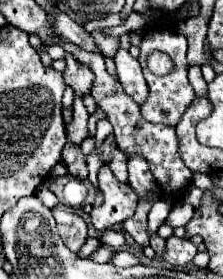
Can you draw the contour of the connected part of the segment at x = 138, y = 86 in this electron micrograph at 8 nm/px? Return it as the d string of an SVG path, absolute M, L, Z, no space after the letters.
M119 46L113 60L117 66L117 78L123 84L125 92L137 104L143 104L147 98L147 84L145 84L145 78L141 74L141 66L139 66L137 58L133 58L123 46Z

